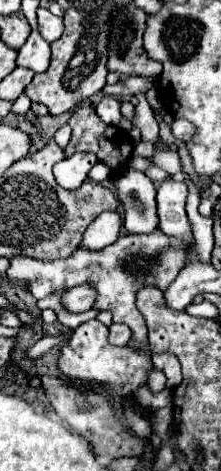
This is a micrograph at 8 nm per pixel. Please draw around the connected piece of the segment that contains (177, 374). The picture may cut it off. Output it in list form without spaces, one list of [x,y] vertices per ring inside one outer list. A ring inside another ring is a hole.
[[[162,352],[162,354],[152,354],[152,362],[156,370],[162,370],[168,378],[166,386],[168,390],[174,390],[180,382],[182,382],[182,372],[180,372],[180,362],[174,354],[170,352]]]

